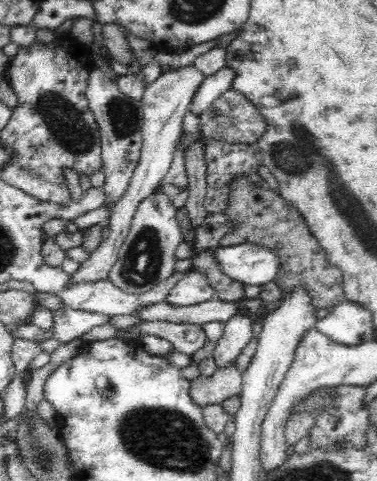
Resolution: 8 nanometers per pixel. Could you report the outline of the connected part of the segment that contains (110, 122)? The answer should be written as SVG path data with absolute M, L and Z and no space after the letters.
M91 66L85 86L87 104L94 114L102 140L102 171L105 182L102 186L105 201L102 206L113 212L117 201L125 195L131 176L140 158L142 147L143 107L141 100L125 96L111 78L109 71Z

